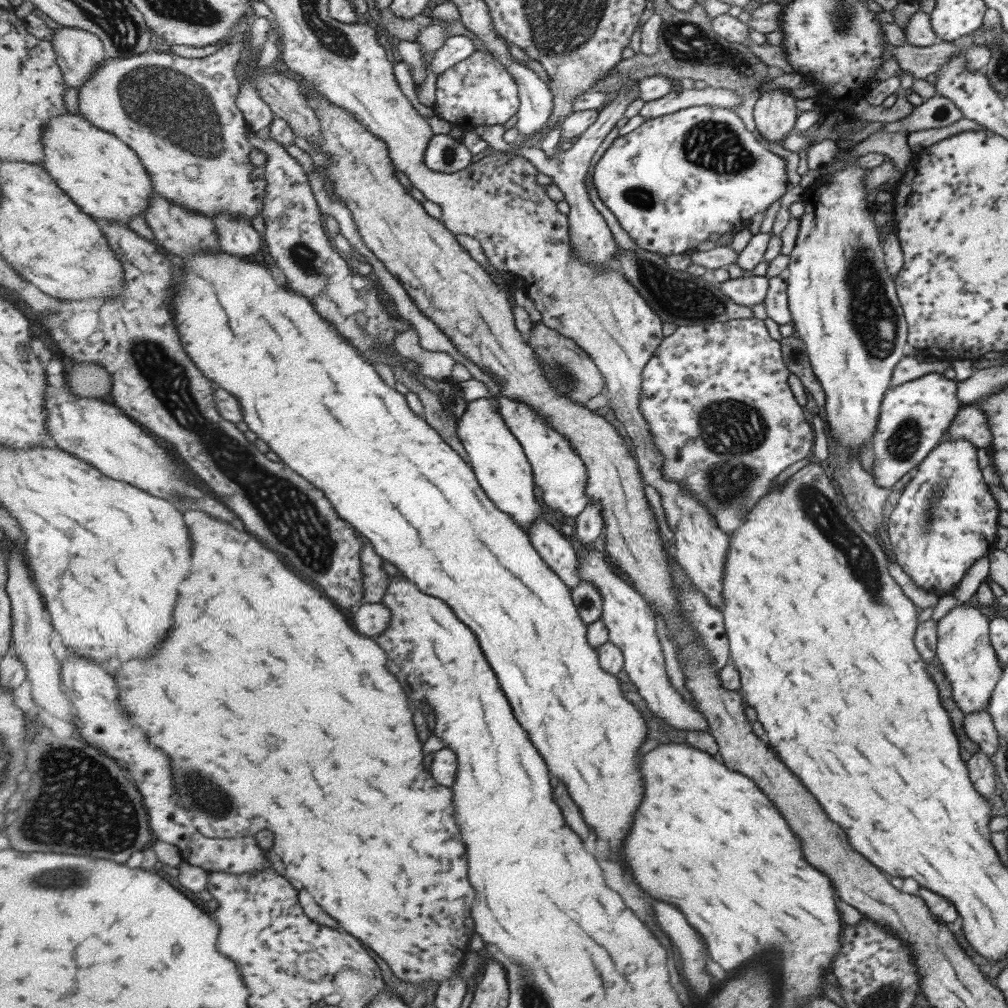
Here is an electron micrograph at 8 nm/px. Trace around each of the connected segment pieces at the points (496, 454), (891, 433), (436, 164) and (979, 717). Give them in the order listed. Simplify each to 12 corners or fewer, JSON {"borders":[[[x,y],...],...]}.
{"borders":[[[493,401],[466,403],[457,434],[488,497],[529,530],[535,472]],[[955,379],[884,392],[870,475],[889,490],[942,440]],[[437,134],[427,165],[453,174],[470,168],[475,155],[459,140]],[[987,712],[963,714],[962,727],[989,756],[999,739]]]}

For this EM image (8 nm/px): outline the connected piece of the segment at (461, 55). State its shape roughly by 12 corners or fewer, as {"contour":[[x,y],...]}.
{"contour":[[465,35],[449,36],[431,70],[440,75],[477,50]]}

